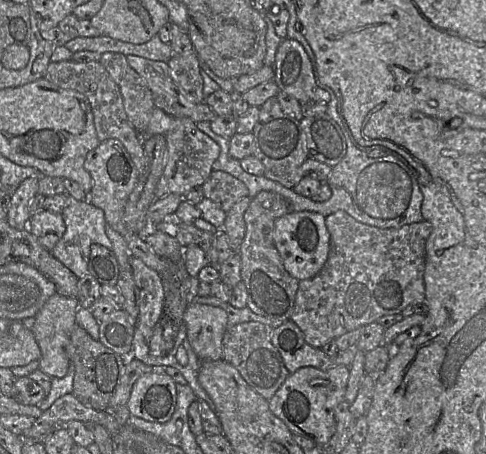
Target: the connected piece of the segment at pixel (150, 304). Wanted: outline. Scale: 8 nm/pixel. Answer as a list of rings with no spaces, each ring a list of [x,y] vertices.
[[[135,256],[131,258],[131,267],[134,280],[140,291],[138,322],[154,328],[160,320],[164,304],[161,276]]]

